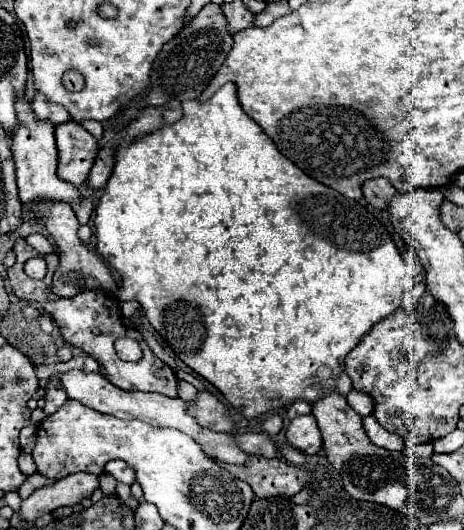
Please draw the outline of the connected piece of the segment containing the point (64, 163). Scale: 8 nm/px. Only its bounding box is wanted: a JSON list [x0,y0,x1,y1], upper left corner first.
[55,122,97,186]

